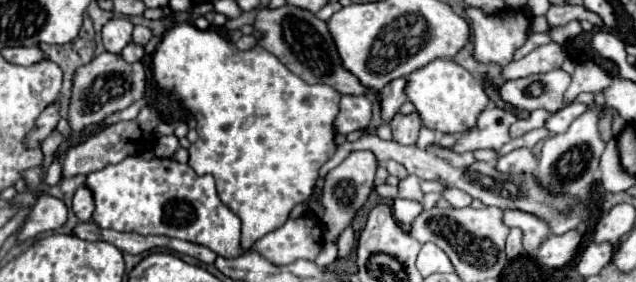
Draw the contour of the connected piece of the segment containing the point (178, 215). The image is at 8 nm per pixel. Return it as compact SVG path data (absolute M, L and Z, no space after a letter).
M133 155L115 165L93 171L85 179L85 187L89 187L95 201L91 219L101 229L167 235L209 247L227 259L245 253L239 245L241 221L221 203L213 175L197 175L187 163L177 163L173 159L145 161L143 157Z

